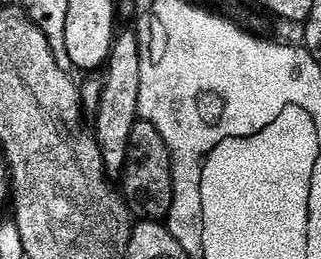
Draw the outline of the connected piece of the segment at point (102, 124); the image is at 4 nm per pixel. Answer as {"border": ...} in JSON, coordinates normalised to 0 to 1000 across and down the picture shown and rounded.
{"border":[[[424,112],[361,120],[340,232],[321,259],[318,371],[287,475],[302,552],[321,587],[321,633],[343,691],[364,695],[386,676],[396,633],[396,571],[408,556],[408,494],[433,463],[433,324],[442,320],[442,220]]]}

